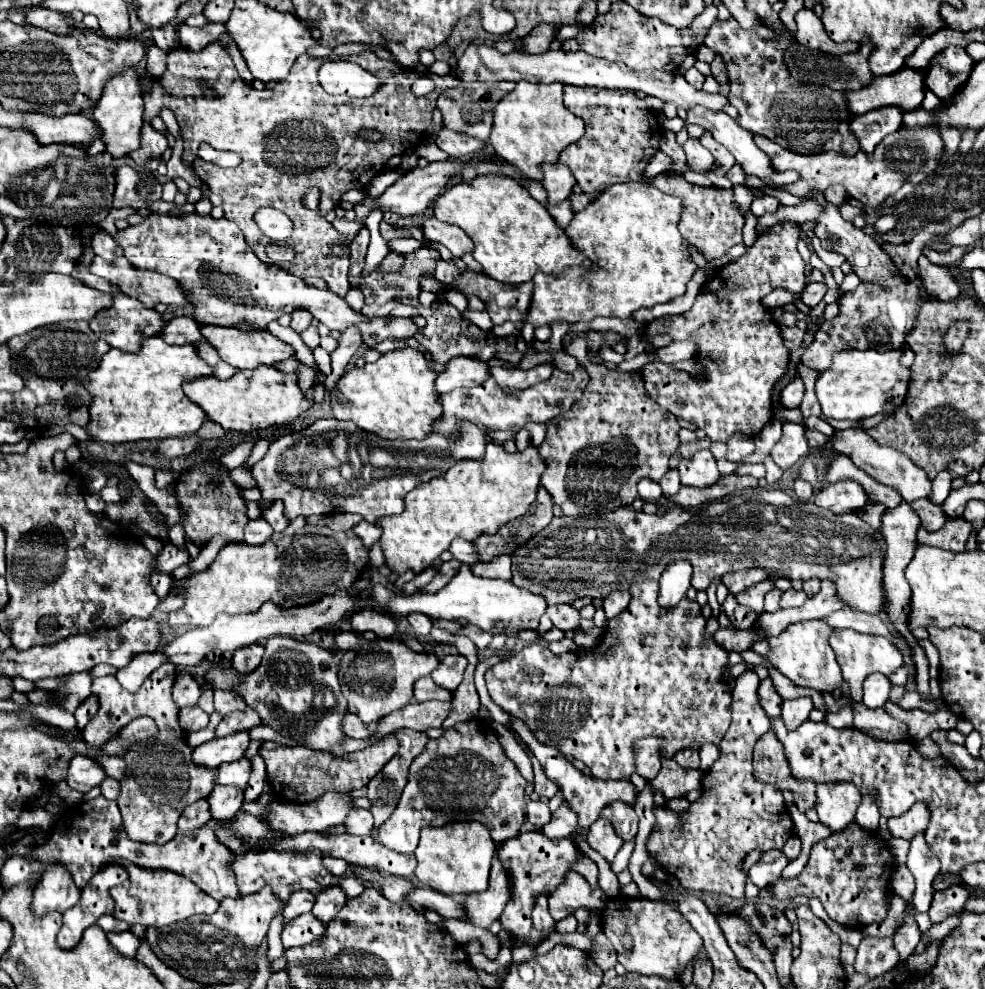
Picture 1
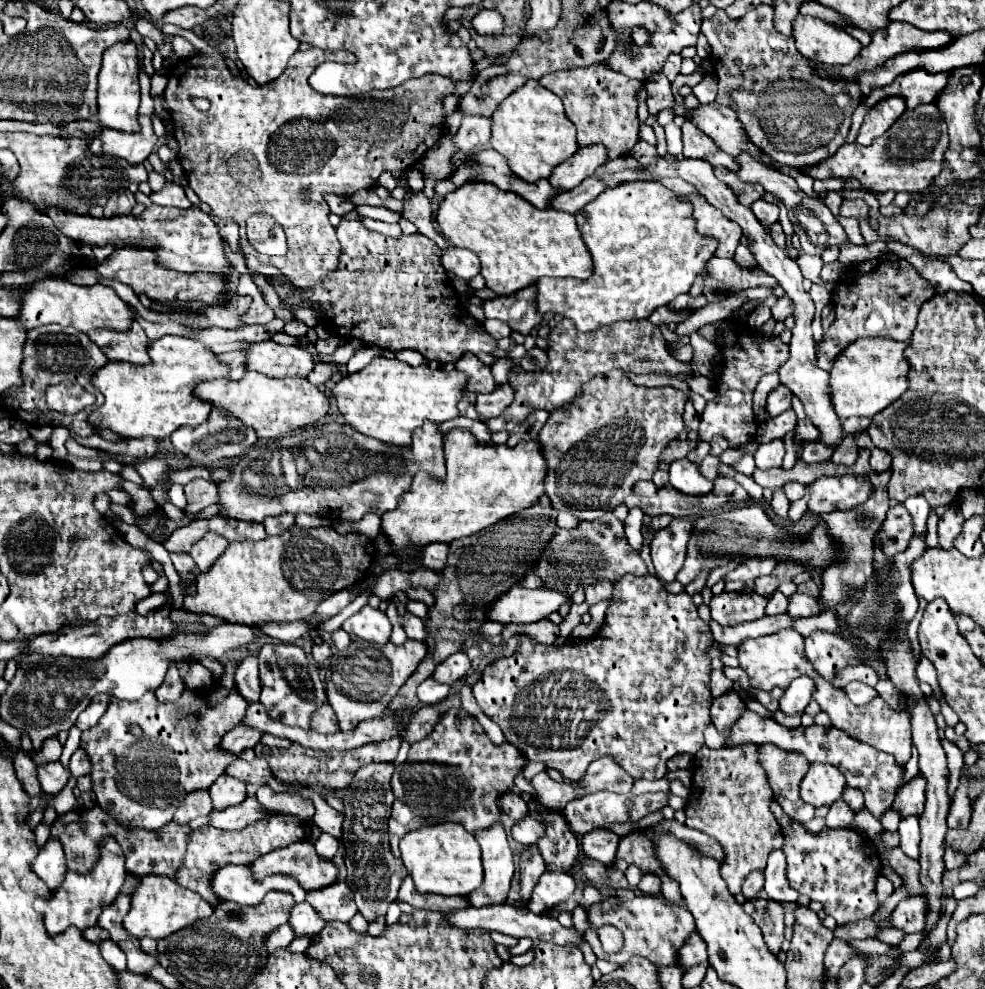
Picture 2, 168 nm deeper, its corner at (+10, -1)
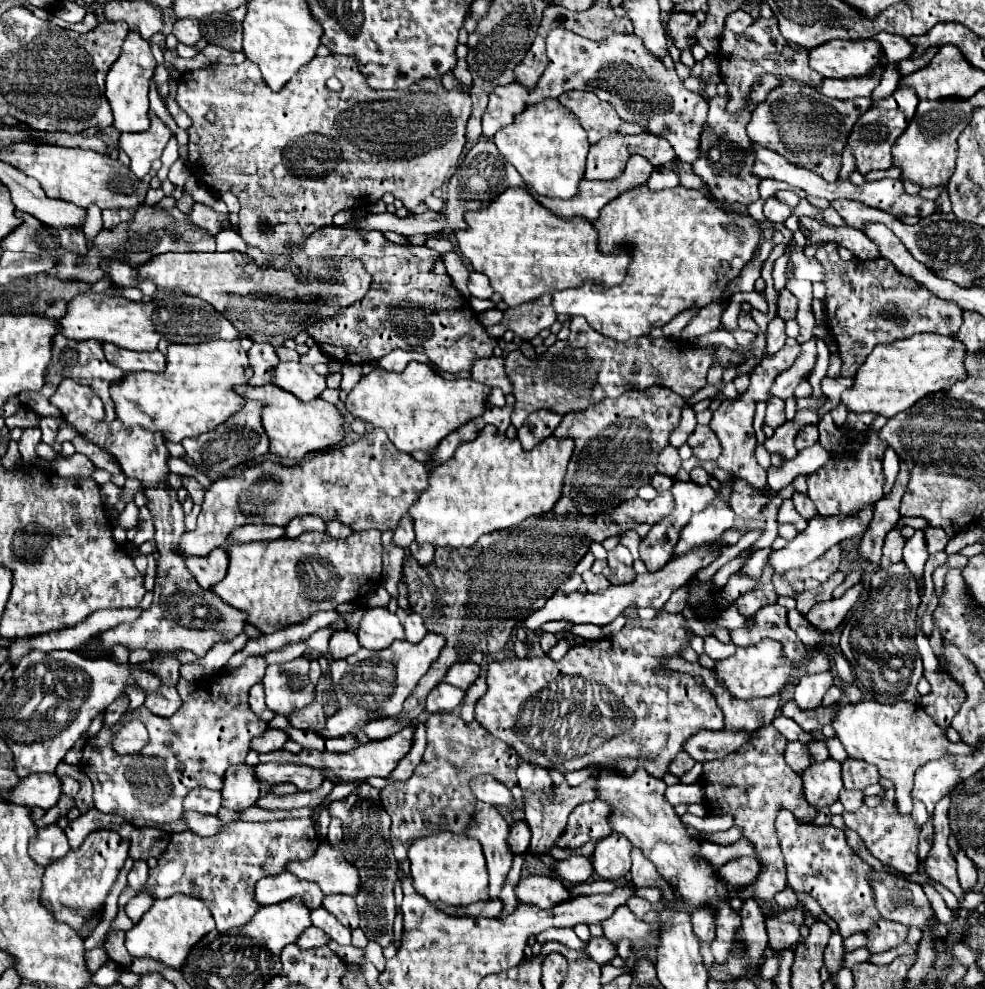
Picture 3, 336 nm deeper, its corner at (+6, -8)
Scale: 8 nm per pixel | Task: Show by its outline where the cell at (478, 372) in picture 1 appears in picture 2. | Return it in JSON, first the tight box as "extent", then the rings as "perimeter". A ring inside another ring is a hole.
{"extent":[456,352,496,392],"perimeter":[[[466,352],[458,362],[456,362],[456,370],[460,372],[466,372],[468,374],[468,386],[466,390],[470,392],[492,392],[496,388],[496,382],[490,374],[490,366],[488,364],[482,364],[474,354]]]}

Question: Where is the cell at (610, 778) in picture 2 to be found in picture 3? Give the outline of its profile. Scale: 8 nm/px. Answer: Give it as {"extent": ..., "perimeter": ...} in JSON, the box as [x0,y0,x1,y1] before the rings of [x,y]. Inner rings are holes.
{"extent":[526,775,596,857],"perimeter":[[[590,775],[584,783],[580,783],[578,787],[570,787],[566,781],[556,785],[556,797],[550,799],[546,795],[530,795],[526,793],[526,821],[530,823],[532,829],[532,843],[530,843],[530,855],[532,857],[540,857],[540,855],[548,855],[548,851],[556,845],[556,841],[560,839],[564,827],[566,827],[566,819],[572,813],[572,809],[584,801],[594,801],[596,799],[596,775]]]}

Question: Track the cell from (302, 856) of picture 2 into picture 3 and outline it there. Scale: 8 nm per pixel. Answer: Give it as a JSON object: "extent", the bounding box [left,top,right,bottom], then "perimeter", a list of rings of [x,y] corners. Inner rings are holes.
{"extent":[286,845,358,895],"perimeter":[[[320,845],[306,861],[290,861],[286,871],[300,879],[318,883],[324,895],[356,895],[358,891],[358,871],[344,859],[342,851],[332,845]]]}

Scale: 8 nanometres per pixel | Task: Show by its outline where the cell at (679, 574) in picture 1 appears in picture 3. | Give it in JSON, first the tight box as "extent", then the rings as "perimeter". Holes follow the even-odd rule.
{"extent":[674,483,734,555],"perimeter":[[[724,483],[718,497],[700,513],[696,513],[690,523],[682,529],[680,539],[674,547],[674,555],[684,555],[694,551],[714,539],[718,539],[726,529],[734,527],[734,513],[728,509],[728,485]]]}

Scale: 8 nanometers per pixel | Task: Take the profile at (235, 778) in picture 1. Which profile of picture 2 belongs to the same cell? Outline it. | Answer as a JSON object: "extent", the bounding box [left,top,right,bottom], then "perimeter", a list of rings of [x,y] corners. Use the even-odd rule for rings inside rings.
{"extent":[226,758,272,786],"perimeter":[[[238,758],[226,768],[226,774],[234,776],[234,778],[238,778],[242,782],[254,784],[254,786],[262,786],[272,778],[268,762],[262,760],[262,758],[254,758],[252,762],[246,762],[246,760]]]}

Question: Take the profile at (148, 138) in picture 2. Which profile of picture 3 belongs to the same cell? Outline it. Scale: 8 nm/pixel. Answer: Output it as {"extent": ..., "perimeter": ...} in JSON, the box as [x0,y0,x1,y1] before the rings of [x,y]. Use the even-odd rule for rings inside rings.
{"extent":[120,113,172,179],"perimeter":[[[150,113],[150,126],[144,133],[122,133],[120,135],[120,149],[126,151],[130,157],[130,169],[138,179],[142,179],[154,159],[160,159],[162,149],[166,147],[168,139],[172,137],[172,131],[156,117]]]}

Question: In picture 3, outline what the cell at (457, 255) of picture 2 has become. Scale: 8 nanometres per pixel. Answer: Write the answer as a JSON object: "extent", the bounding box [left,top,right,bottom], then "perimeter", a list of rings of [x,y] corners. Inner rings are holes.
{"extent":[468,271,494,299],"perimeter":[[[470,271],[470,279],[468,279],[468,289],[474,297],[478,299],[490,299],[490,295],[494,293],[490,287],[490,281],[484,273],[478,271]]]}

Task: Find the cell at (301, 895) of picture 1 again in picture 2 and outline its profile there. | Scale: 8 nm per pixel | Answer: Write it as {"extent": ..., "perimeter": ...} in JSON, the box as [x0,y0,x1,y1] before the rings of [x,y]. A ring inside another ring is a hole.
{"extent":[266,924,296,954],"perimeter":[[[284,924],[282,928],[276,928],[270,936],[268,936],[268,940],[266,940],[266,946],[270,948],[268,952],[272,954],[274,952],[274,948],[288,948],[288,944],[292,942],[296,938],[296,934],[294,934],[294,930],[288,926],[288,924]]]}

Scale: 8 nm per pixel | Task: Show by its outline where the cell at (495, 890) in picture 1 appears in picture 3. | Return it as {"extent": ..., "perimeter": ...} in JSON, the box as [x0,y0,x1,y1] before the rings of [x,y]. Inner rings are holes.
{"extent":[468,801,514,899],"perimeter":[[[478,801],[478,815],[474,815],[468,835],[478,837],[482,845],[490,873],[490,899],[498,899],[514,859],[514,853],[508,847],[510,827],[496,807]]]}

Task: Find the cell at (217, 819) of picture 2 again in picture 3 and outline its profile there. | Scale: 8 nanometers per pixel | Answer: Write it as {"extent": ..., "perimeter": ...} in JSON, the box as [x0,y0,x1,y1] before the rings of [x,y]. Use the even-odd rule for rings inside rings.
{"extent":[186,815,224,837],"perimeter":[[[186,815],[186,823],[192,833],[206,835],[206,837],[216,835],[224,825],[218,815]]]}

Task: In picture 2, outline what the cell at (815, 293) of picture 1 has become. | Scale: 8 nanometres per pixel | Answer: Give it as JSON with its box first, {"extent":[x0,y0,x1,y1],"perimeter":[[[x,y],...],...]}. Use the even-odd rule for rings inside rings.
{"extent":[772,296,794,322],"perimeter":[[[782,296],[782,298],[778,298],[778,302],[772,306],[772,318],[774,318],[776,322],[784,322],[784,320],[792,314],[792,310],[794,310],[792,300],[790,300],[788,296]]]}

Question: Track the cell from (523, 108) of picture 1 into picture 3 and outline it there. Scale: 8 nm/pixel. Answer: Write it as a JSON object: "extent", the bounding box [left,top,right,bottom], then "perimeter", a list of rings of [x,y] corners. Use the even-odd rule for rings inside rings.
{"extent":[494,99,590,199],"perimeter":[[[544,99],[530,103],[522,113],[514,117],[514,123],[498,135],[494,143],[500,155],[516,167],[524,183],[528,183],[538,195],[570,199],[576,195],[578,181],[586,169],[586,155],[590,149],[588,137],[580,121],[558,99]]]}

